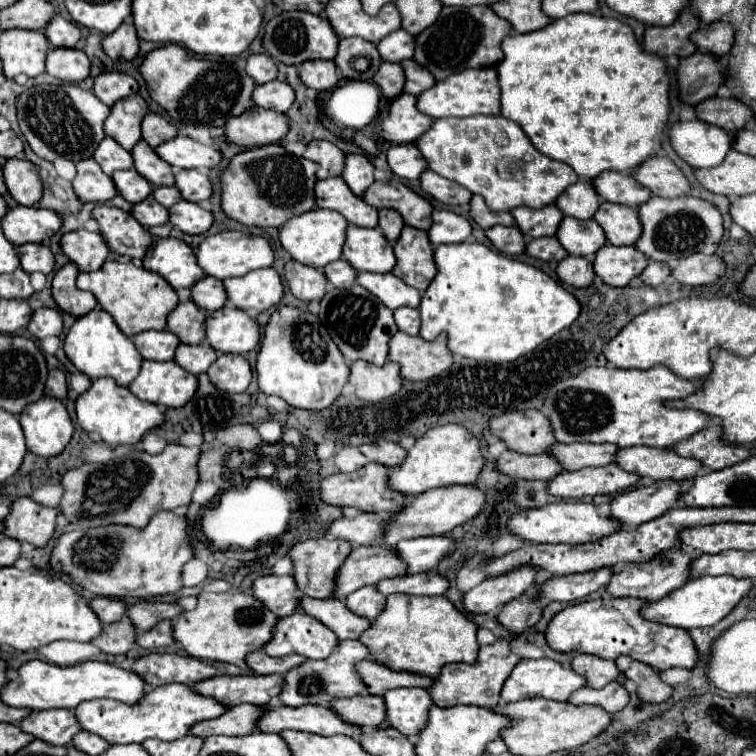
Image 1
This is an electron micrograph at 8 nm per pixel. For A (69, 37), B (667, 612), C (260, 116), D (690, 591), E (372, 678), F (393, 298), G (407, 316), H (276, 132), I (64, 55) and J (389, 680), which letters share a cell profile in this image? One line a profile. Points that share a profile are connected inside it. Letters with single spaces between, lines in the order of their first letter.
A
B D
C H
E J
F
G
I

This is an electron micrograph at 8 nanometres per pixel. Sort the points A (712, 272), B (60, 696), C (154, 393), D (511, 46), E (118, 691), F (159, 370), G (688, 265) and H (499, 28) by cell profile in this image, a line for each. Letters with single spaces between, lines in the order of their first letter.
A G
B E
C F
D
H

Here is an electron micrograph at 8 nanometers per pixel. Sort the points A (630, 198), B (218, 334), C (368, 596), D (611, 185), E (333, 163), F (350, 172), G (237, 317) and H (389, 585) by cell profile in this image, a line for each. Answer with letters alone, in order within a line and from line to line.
A D
B G
C
E
F
H

